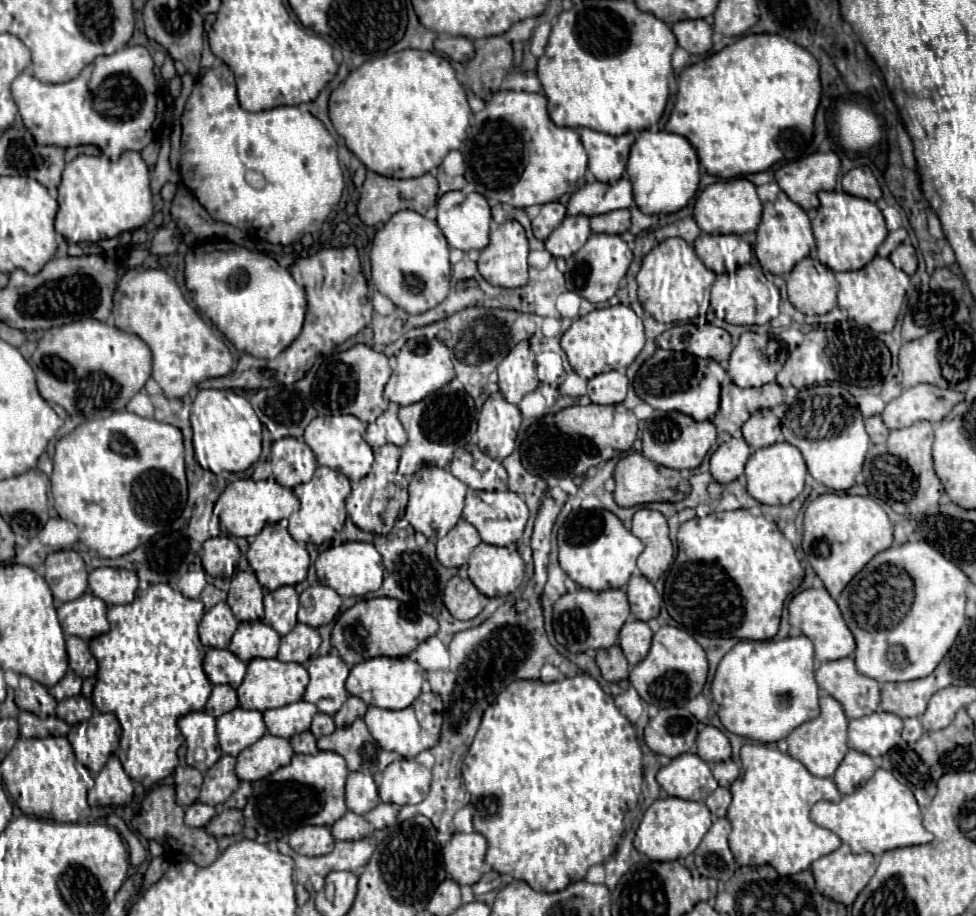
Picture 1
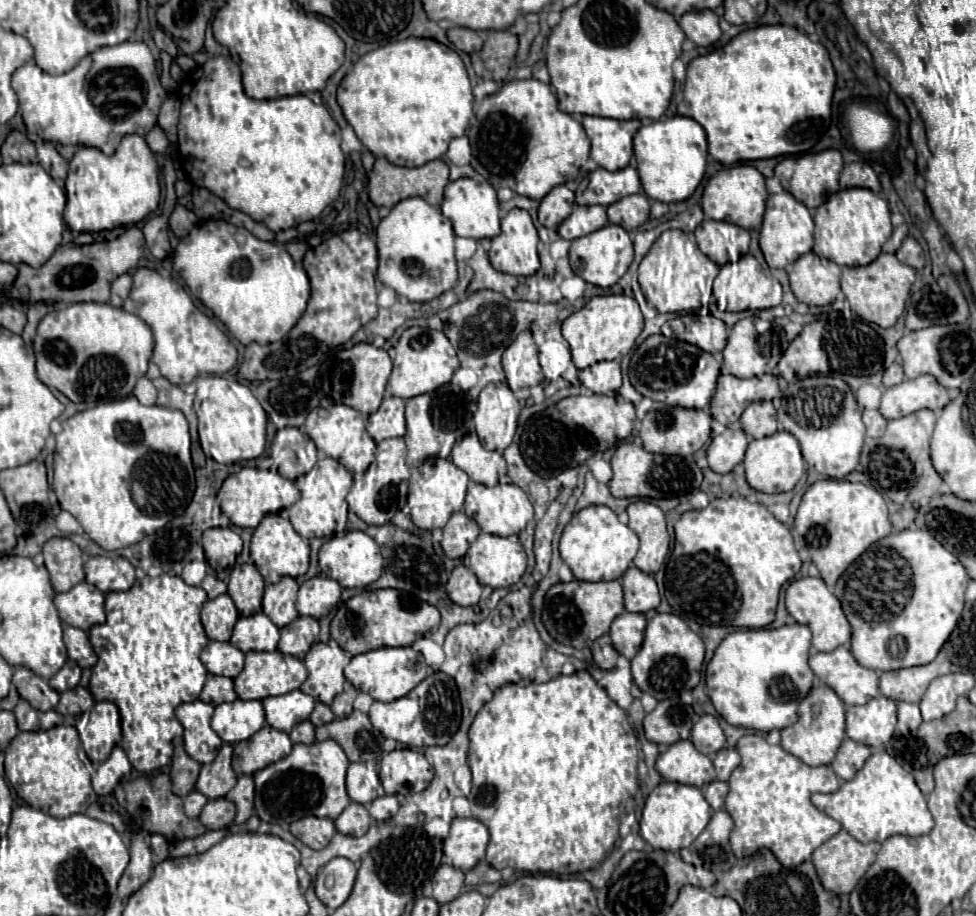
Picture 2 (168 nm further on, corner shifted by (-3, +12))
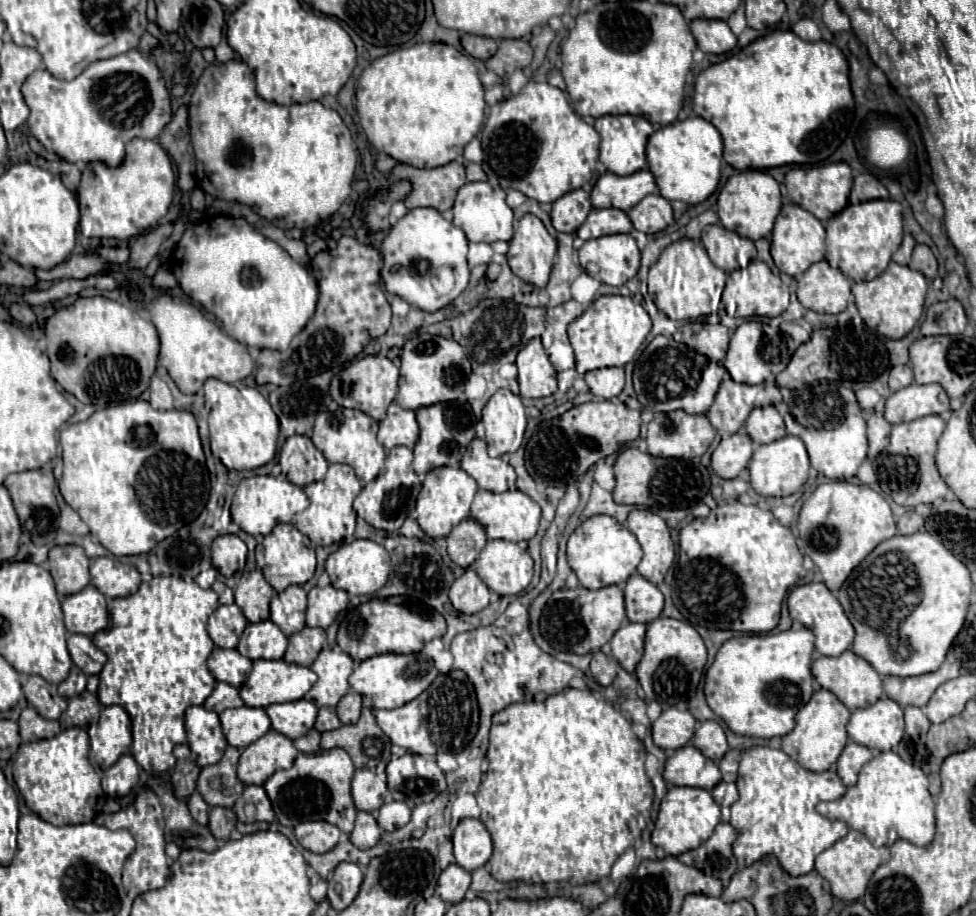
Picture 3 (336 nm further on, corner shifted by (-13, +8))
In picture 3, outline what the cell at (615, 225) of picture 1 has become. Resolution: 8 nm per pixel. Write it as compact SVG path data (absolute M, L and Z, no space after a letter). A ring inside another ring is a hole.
M648 194L632 210L628 210L628 218L632 226L644 234L656 234L674 220L670 202L660 194Z

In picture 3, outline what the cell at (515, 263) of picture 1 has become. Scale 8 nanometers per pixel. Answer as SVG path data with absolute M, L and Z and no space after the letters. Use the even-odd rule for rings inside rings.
M526 214L510 240L506 254L510 270L538 288L548 284L552 262L556 256L556 240L548 234L542 220L534 214Z

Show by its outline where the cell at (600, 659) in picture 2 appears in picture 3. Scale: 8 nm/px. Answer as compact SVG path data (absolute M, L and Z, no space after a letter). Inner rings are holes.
M604 652L600 654L594 654L592 662L590 662L590 670L592 670L592 676L598 684L602 686L610 686L618 674L618 660L614 660L612 656L606 656Z

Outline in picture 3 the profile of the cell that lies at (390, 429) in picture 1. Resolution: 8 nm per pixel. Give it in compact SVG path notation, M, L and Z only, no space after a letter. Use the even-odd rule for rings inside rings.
M392 402L388 408L388 416L380 422L378 442L384 448L394 448L394 446L414 446L416 440L418 440L418 422L414 412Z

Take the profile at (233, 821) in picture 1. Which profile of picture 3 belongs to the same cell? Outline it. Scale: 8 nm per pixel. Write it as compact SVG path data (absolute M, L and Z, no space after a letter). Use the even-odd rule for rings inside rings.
M210 808L208 828L218 840L228 840L236 826L236 812L232 808Z

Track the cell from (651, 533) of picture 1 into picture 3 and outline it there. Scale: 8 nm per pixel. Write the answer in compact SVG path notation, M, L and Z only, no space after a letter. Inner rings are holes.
M632 510L626 520L626 526L638 538L644 550L644 558L638 564L638 572L646 580L660 584L676 556L674 542L670 538L670 530L664 518L660 518L652 510Z

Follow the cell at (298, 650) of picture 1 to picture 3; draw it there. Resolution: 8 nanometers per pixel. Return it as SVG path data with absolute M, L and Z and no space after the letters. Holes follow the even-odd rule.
M306 626L298 634L290 636L290 644L284 654L284 660L300 666L312 666L312 662L324 648L324 642L326 642L326 632L322 628Z

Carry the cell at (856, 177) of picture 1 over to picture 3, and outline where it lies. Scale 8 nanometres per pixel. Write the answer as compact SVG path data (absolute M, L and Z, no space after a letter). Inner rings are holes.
M856 174L854 176L854 186L850 192L850 202L866 202L870 198L888 198L886 186L876 180L872 174Z

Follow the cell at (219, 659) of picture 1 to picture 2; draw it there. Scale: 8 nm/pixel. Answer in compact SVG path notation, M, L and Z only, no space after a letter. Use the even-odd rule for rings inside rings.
M208 642L200 654L202 664L214 676L236 678L244 668L244 654L230 642Z

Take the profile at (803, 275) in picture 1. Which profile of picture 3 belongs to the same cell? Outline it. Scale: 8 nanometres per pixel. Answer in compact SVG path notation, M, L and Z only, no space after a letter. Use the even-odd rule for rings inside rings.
M820 260L798 278L796 294L804 308L820 314L838 314L848 306L850 280L838 268Z

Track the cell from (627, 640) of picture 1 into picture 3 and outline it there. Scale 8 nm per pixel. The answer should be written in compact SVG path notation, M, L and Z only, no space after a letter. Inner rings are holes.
M628 622L620 630L616 630L614 638L610 640L612 656L628 672L636 670L636 666L644 654L644 636L646 636L646 624Z

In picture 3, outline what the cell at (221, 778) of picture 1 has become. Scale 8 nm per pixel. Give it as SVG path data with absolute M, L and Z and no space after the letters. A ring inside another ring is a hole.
M228 746L218 766L202 768L196 790L202 794L208 806L232 808L234 802L240 798L244 784L236 776L238 758L240 758L240 750Z

